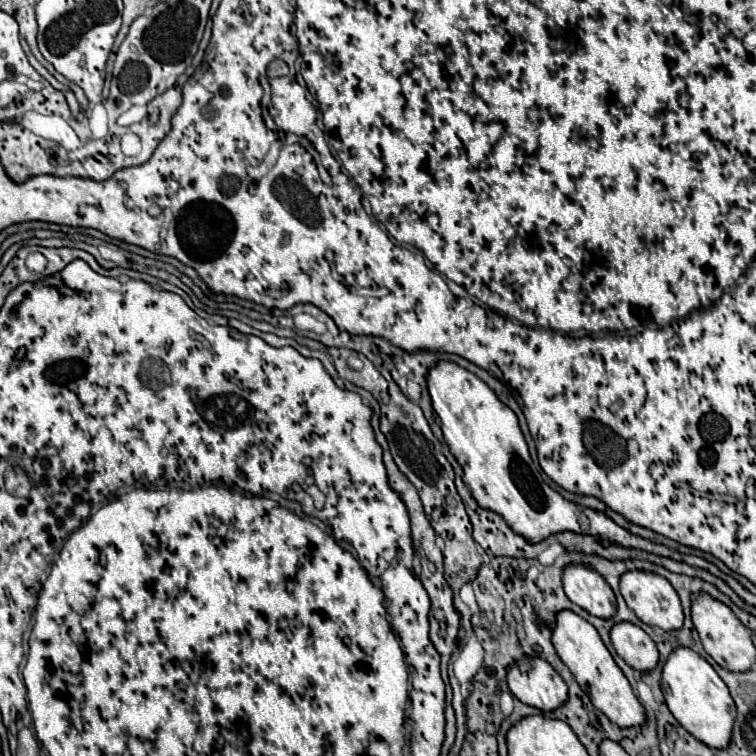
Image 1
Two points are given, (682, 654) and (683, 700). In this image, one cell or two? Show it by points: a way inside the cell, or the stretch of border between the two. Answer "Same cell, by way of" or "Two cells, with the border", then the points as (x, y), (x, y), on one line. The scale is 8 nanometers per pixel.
Same cell, by way of (681, 686)

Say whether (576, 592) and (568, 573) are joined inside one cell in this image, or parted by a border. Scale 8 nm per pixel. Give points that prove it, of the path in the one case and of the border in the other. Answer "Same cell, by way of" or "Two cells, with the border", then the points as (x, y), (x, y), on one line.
Same cell, by way of (571, 583)

